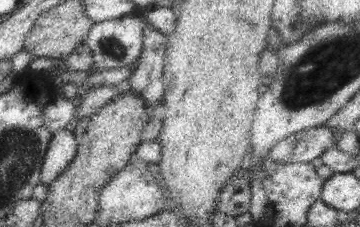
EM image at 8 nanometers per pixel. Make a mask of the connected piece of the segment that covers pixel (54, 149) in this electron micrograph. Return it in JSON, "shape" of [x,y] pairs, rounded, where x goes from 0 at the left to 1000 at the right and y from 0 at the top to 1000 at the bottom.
{"shape":[[[183,564],[144,599],[114,736],[111,797],[122,815],[136,824],[169,762],[183,753],[208,696],[217,639],[219,621],[206,581]]]}

